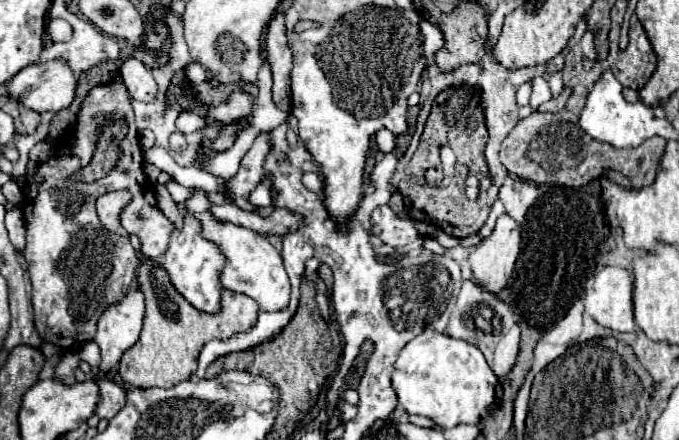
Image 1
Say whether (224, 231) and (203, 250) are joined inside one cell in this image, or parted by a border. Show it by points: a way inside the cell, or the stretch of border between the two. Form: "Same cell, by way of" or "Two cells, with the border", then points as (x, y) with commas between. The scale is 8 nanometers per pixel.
Two cells, with the border (187, 212), (193, 214), (193, 217), (200, 221), (204, 238), (217, 244), (218, 248), (228, 259), (228, 263), (221, 271), (220, 280), (222, 285)

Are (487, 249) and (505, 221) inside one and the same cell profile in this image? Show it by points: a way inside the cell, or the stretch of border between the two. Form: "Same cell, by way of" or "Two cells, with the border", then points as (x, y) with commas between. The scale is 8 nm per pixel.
Same cell, by way of (502, 236)

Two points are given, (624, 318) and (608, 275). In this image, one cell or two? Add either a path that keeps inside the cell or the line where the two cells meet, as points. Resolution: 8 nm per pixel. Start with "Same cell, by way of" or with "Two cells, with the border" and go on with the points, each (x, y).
Same cell, by way of (614, 298)

